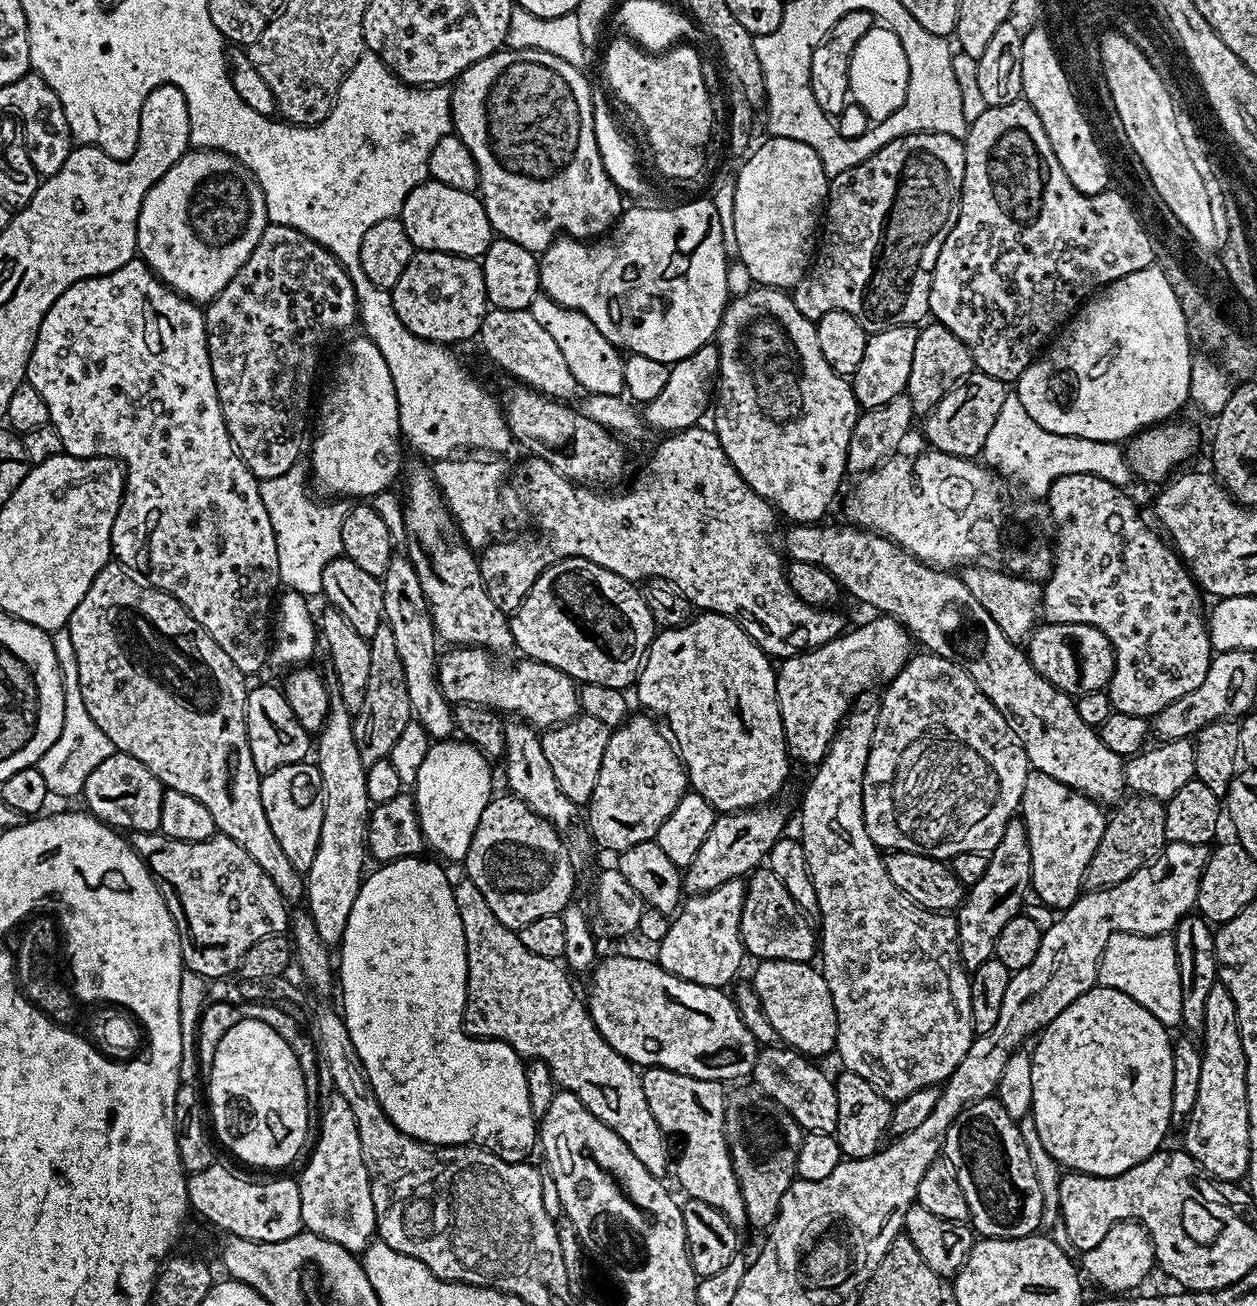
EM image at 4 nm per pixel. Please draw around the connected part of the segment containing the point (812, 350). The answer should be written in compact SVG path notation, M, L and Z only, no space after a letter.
M754 286L748 294L741 297L733 296L729 299L728 307L724 310L724 316L720 320L720 329L716 331L714 343L720 349L720 374L718 377L718 395L714 400L714 412L716 408L716 424L714 431L720 440L722 450L726 458L738 470L738 474L745 482L757 492L763 500L771 502L773 508L781 517L789 516L792 522L820 522L828 512L836 491L840 488L844 476L848 472L848 447L850 446L850 434L856 425L858 405L856 396L852 393L851 383L845 377L840 376L822 358L822 350L818 350L818 334L816 325L799 312L798 306L794 306L791 295L779 288L766 288Z

